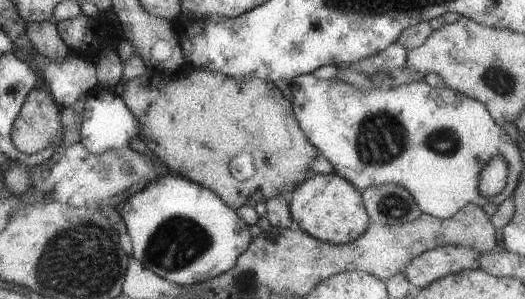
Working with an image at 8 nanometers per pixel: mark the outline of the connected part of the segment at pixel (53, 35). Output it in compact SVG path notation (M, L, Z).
M55 22L27 23L26 35L33 48L41 55L54 61L62 61L70 48L60 39Z

